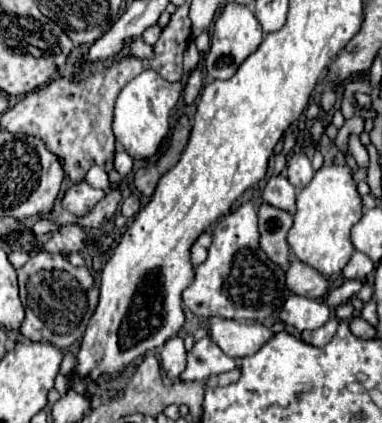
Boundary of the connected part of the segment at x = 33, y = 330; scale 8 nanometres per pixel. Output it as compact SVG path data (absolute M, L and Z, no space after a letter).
M40 251L30 257L24 267L18 271L20 301L24 307L24 321L20 333L30 341L52 341L60 349L72 347L86 331L90 315L96 309L96 301L88 299L90 289L94 287L94 277L86 267L70 265L62 255Z

